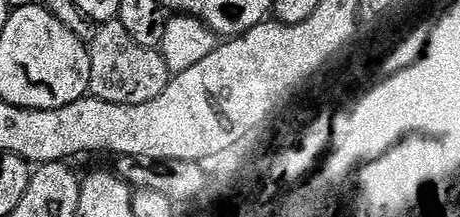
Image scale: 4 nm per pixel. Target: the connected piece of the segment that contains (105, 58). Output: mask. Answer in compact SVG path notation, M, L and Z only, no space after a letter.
M117 20L102 23L96 29L93 40L89 43L89 91L90 97L100 98L109 104L145 104L148 100L157 100L161 92L172 80L171 69L165 64L162 53L156 48L145 48L145 44L137 44L129 32Z

